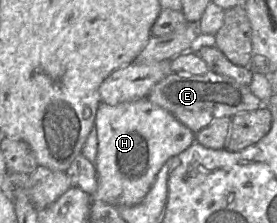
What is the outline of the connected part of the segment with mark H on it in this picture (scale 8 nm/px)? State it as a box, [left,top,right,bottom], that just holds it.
[92,98,196,207]

